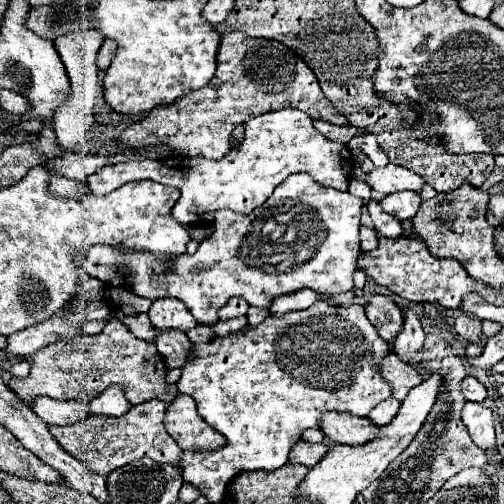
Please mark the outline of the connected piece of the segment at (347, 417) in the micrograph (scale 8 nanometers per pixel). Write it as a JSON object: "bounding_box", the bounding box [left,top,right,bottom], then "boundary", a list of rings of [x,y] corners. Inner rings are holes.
{"bounding_box":[321,414,381,446],"boundary":[[[323,414],[321,432],[335,444],[361,446],[377,436],[381,428],[369,422],[369,418],[357,418],[351,414]]]}

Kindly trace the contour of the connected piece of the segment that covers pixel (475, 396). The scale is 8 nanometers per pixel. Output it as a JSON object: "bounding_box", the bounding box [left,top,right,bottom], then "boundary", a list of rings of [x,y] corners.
{"bounding_box":[461,376,487,402],"boundary":[[[467,376],[463,380],[461,392],[463,392],[465,400],[469,400],[469,402],[483,402],[487,398],[487,388],[475,376]]]}

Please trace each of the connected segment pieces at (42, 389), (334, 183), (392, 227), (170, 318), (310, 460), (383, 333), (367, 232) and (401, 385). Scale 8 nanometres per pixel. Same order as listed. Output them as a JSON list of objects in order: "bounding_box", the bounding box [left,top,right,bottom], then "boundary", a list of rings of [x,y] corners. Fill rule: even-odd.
[{"bounding_box":[9,318,177,404],"boundary":[[[109,318],[105,328],[95,336],[77,336],[73,340],[61,340],[43,350],[35,352],[31,358],[31,374],[23,380],[11,380],[9,388],[27,404],[37,396],[49,396],[57,400],[85,400],[97,398],[109,386],[119,384],[127,394],[131,404],[143,404],[151,398],[163,402],[173,402],[177,398],[177,386],[165,380],[167,364],[159,356],[151,342],[135,338],[123,322]]]},{"bounding_box":[89,108,353,228],"boundary":[[[285,108],[255,116],[245,122],[243,142],[237,148],[229,150],[229,154],[225,154],[221,160],[169,156],[163,158],[161,164],[157,164],[157,160],[149,158],[140,157],[124,162],[123,157],[119,157],[109,160],[107,168],[95,172],[89,178],[89,184],[95,195],[105,195],[128,182],[146,179],[177,186],[181,190],[181,198],[173,206],[171,216],[185,228],[195,228],[211,226],[215,212],[221,208],[249,214],[251,210],[261,206],[279,186],[279,182],[287,180],[291,174],[305,172],[323,186],[347,190],[351,168],[353,158],[345,144],[335,144],[321,136],[313,128],[311,118],[305,112]]]},{"bounding_box":[367,200,403,236],"boundary":[[[369,200],[367,204],[369,208],[369,214],[373,218],[373,224],[375,224],[375,230],[383,236],[401,236],[403,234],[403,228],[401,228],[401,222],[395,218],[395,216],[389,216],[381,210],[381,206],[377,206],[377,200]]]},{"bounding_box":[149,298,197,332],"boundary":[[[175,298],[155,300],[151,304],[149,318],[155,328],[177,328],[181,332],[187,332],[193,326],[197,326],[197,322],[195,322],[195,318],[191,318],[191,312],[187,310],[187,306],[183,306],[183,302],[175,300]]]},{"bounding_box":[289,438,329,468],"boundary":[[[299,438],[289,452],[289,462],[291,464],[299,462],[299,464],[311,468],[325,456],[327,450],[329,450],[327,444],[311,444],[311,442],[305,442],[303,438]]]},{"bounding_box":[365,294,403,342],"boundary":[[[371,294],[369,302],[365,306],[365,312],[367,312],[367,318],[371,320],[371,324],[377,328],[379,336],[383,340],[393,342],[403,324],[401,308],[385,294]]]},{"bounding_box":[361,226,379,252],"boundary":[[[361,226],[361,250],[363,250],[363,252],[371,252],[371,250],[375,250],[377,242],[379,242],[377,232],[371,230],[371,228]]]},{"bounding_box":[381,354,423,400],"boundary":[[[391,354],[387,360],[383,360],[381,376],[391,384],[393,398],[397,398],[397,400],[403,400],[411,388],[415,388],[415,386],[419,386],[419,382],[423,382],[421,372],[415,370],[411,364],[403,362],[397,354]]]}]

